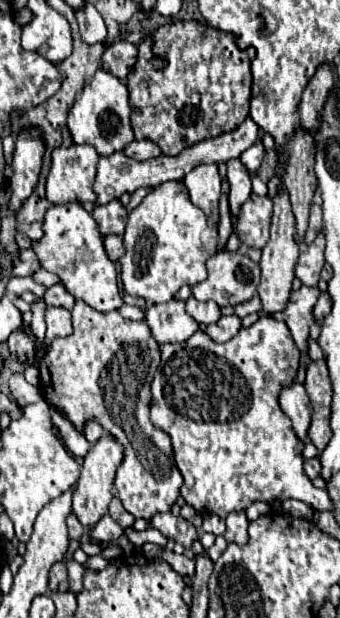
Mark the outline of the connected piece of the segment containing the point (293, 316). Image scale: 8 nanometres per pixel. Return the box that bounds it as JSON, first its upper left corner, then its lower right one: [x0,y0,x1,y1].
[272,287,320,353]

